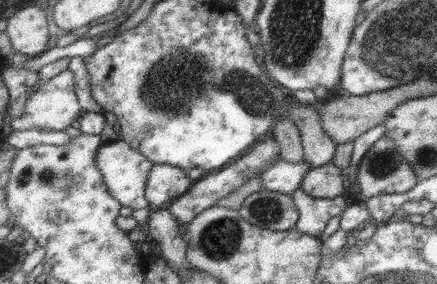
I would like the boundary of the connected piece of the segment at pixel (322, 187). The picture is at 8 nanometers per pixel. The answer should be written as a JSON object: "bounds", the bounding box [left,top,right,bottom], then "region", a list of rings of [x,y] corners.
{"bounds":[298,162,345,199],"region":[[[331,162],[322,167],[311,168],[305,173],[298,189],[302,189],[310,197],[331,199],[344,196],[345,190],[342,185],[343,171]]]}

